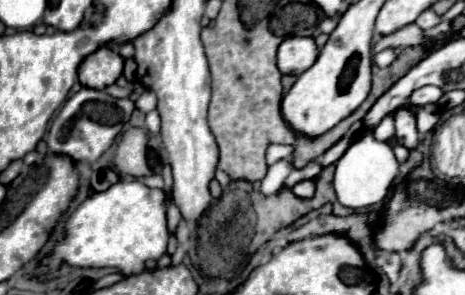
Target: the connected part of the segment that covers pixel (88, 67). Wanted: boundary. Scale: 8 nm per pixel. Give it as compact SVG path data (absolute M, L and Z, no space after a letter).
M98 48L80 64L78 80L86 88L104 90L106 86L112 86L120 78L122 68L124 58L118 52L110 48Z

